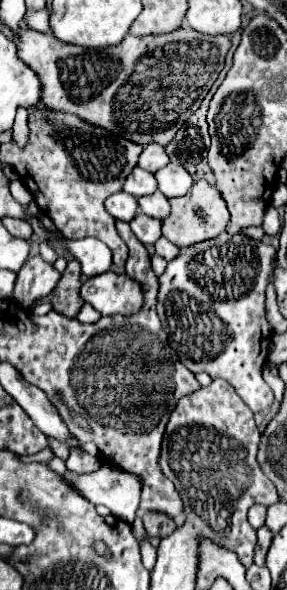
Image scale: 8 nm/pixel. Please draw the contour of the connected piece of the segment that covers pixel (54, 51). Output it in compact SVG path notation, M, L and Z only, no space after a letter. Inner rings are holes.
M180 27L166 35L126 35L122 43L106 49L82 49L76 45L66 45L58 41L52 33L44 35L34 29L20 31L18 53L24 63L36 71L42 85L42 101L64 113L76 113L92 125L100 125L108 131L124 135L140 145L160 143L168 145L176 131L188 121L190 115L200 107L202 99L208 95L210 87L218 79L224 67L226 53L232 47L226 35L202 35L190 27Z

